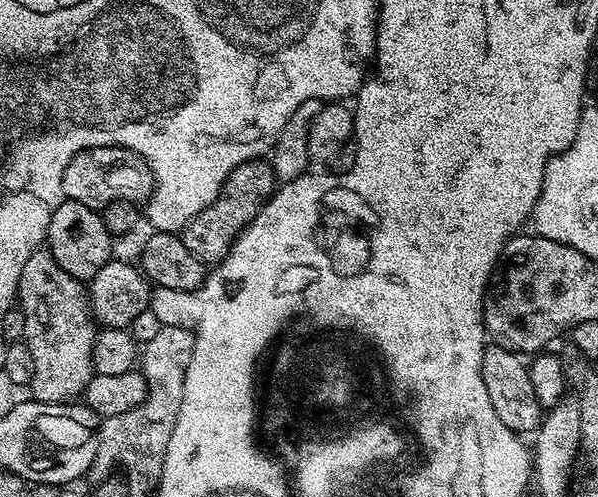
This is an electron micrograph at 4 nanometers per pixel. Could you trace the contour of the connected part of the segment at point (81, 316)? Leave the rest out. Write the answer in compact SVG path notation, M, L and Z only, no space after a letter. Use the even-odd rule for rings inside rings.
M39 248L23 264L23 272L19 276L17 295L19 309L25 317L24 343L31 352L33 361L33 378L28 389L33 390L32 397L38 402L69 402L76 396L84 395L88 382L95 373L93 368L93 349L98 327L93 321L93 312L89 305L89 296L82 279L71 276L71 272L63 272L48 249Z

